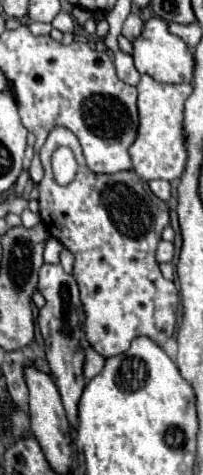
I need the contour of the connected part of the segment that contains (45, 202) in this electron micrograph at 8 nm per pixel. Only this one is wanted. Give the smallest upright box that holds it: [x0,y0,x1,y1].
[38,127,178,357]

